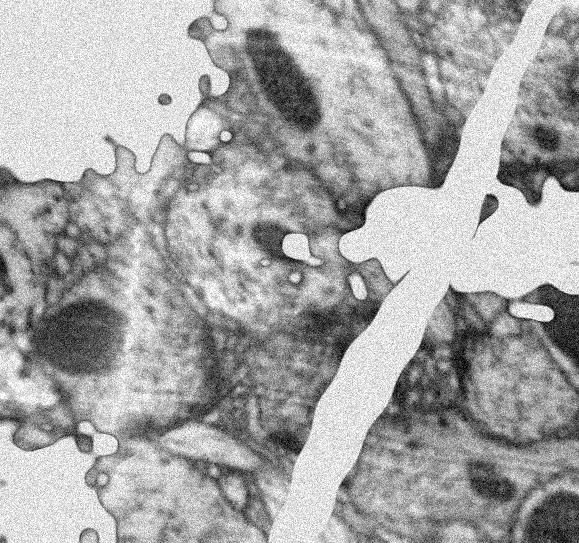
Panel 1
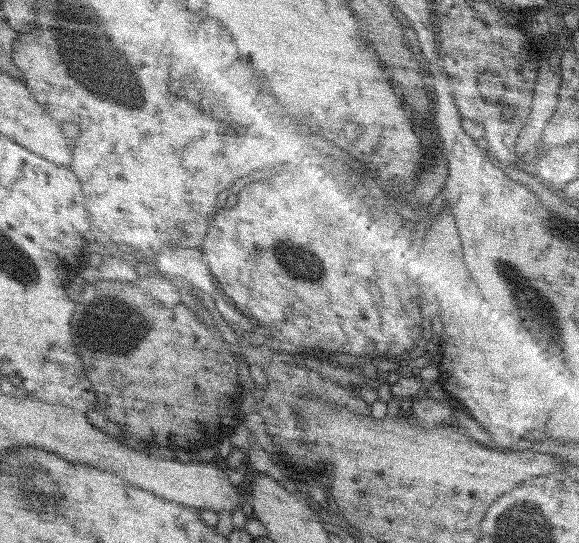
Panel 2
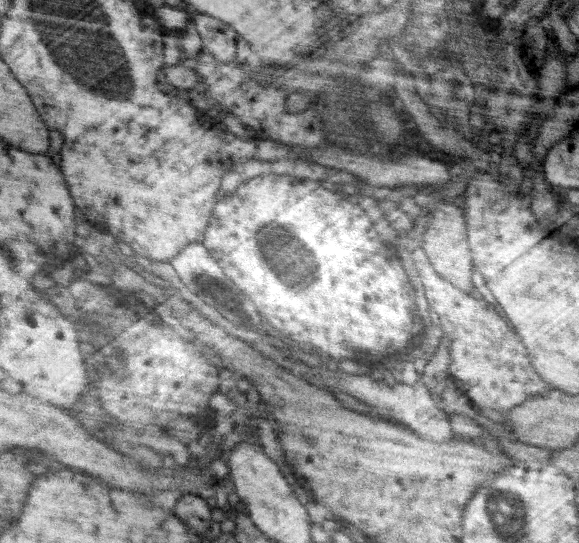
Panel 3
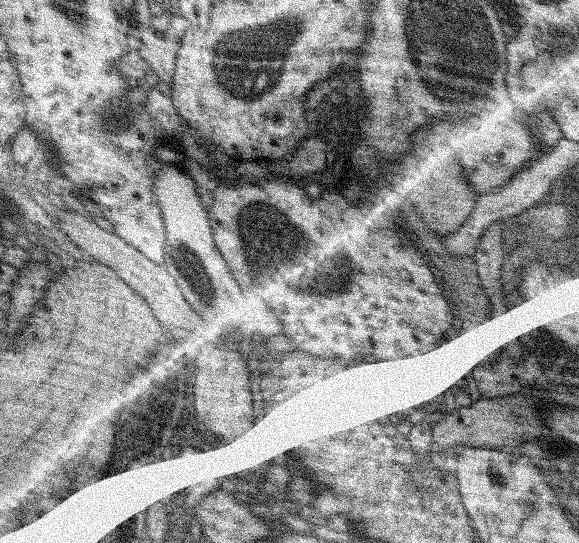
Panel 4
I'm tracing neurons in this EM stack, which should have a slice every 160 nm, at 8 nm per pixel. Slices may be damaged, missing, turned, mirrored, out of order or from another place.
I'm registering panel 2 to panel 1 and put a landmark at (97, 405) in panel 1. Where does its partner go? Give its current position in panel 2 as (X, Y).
(123, 397)

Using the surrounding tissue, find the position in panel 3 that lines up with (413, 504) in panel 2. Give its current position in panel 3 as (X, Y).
(407, 499)

